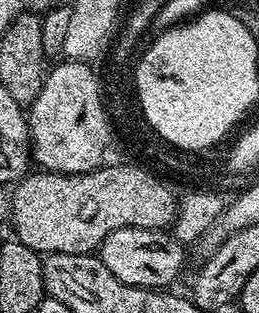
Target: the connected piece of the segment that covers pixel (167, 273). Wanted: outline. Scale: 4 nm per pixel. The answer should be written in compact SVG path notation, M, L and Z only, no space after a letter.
M125 227L121 231L113 231L103 240L97 250L100 261L121 279L121 283L141 287L142 289L158 289L171 287L171 284L183 273L184 246L170 232L157 229L138 229Z

